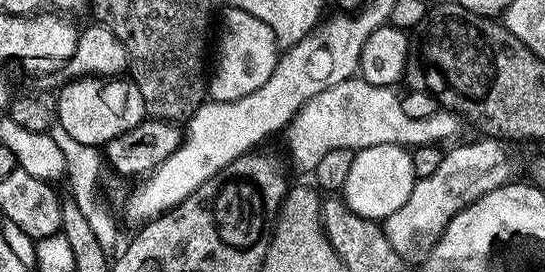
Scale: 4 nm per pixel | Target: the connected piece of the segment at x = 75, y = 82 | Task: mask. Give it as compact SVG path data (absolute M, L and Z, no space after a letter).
M75 78L57 96L57 124L83 146L106 149L109 142L129 134L148 119L141 90L127 78Z

